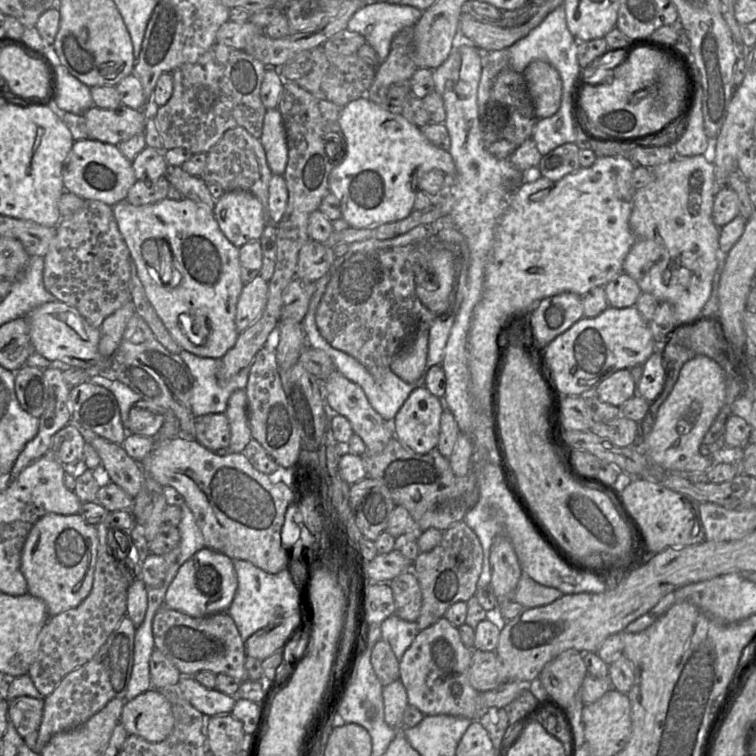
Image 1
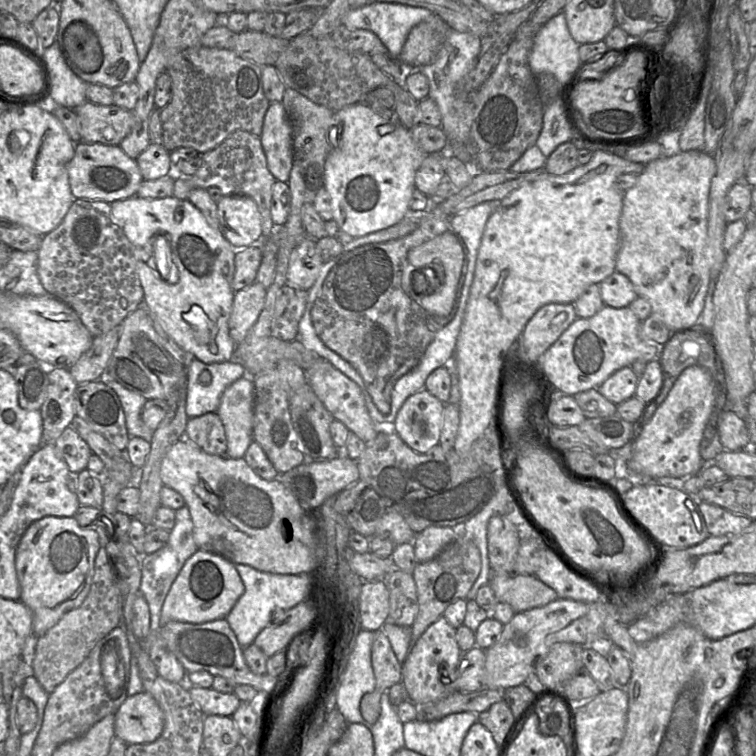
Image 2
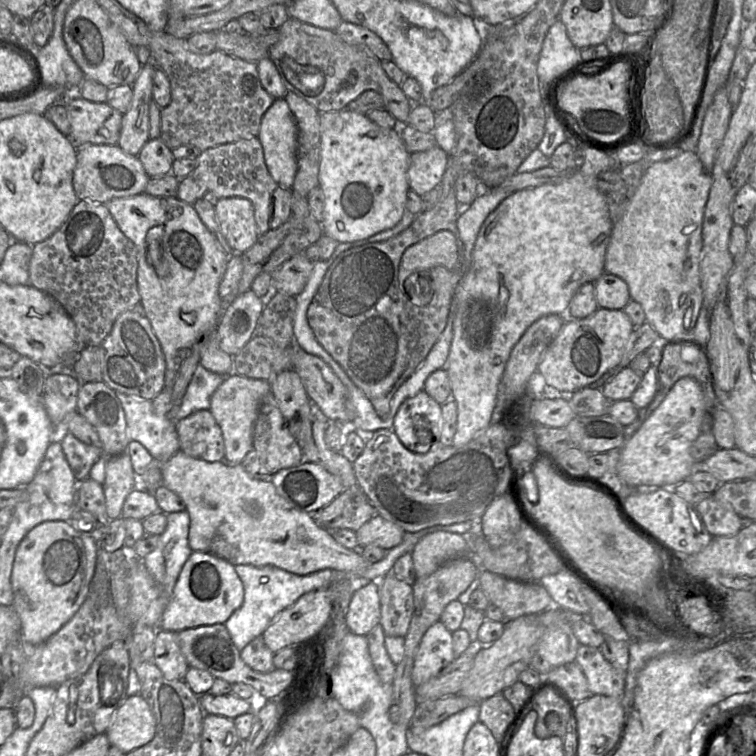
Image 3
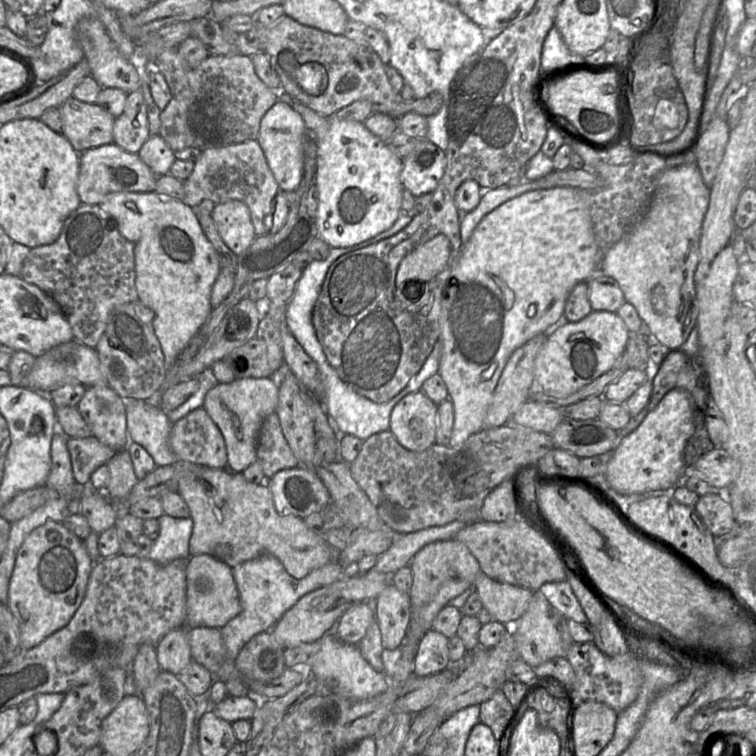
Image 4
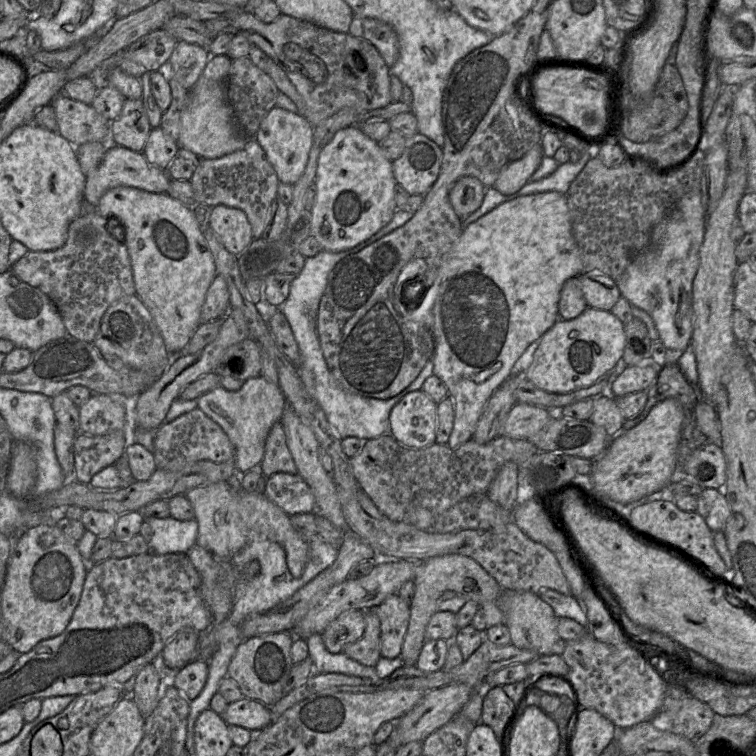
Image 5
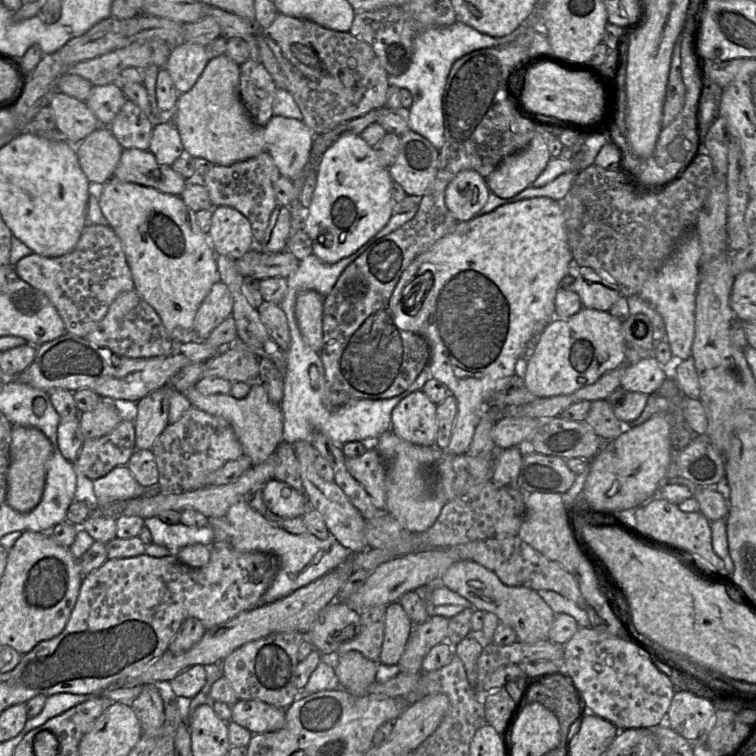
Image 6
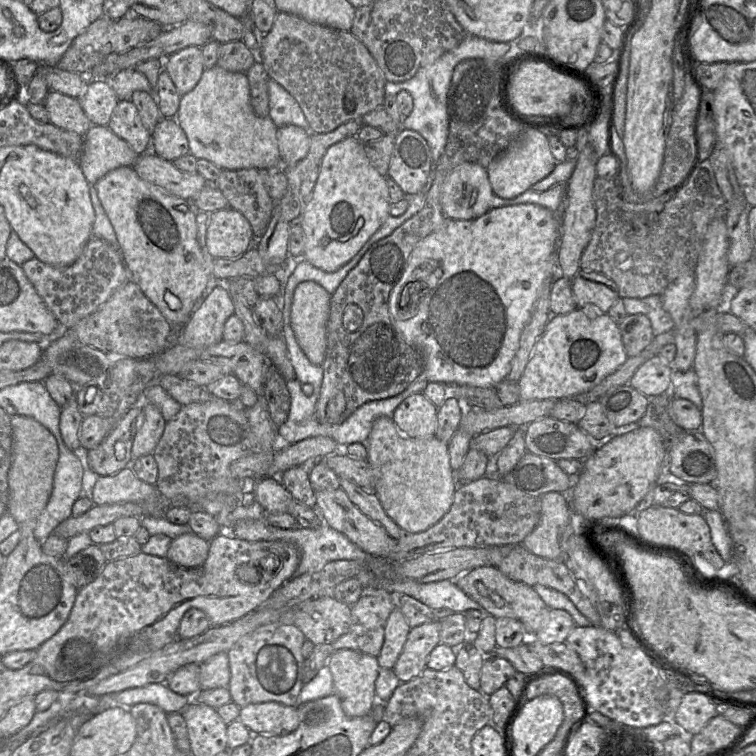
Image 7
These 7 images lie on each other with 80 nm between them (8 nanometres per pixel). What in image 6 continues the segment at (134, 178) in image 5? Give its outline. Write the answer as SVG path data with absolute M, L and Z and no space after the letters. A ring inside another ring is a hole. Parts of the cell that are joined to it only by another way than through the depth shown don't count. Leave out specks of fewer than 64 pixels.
M124 149L113 178L180 196L187 180L171 166L159 164L150 151Z

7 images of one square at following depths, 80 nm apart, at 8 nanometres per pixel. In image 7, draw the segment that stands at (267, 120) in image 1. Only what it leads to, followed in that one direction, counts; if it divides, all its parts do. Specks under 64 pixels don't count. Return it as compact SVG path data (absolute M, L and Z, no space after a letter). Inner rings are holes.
M289 124L279 127L277 141L283 166L293 166L309 151L311 131Z

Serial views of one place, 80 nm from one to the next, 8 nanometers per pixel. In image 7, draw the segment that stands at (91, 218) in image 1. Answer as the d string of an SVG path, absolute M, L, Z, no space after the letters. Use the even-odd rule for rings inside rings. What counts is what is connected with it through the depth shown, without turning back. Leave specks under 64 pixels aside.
M94 236L88 240L79 258L69 266L51 266L34 257L21 267L63 330L71 329L95 312L114 291L129 280L129 271L121 258L121 252Z

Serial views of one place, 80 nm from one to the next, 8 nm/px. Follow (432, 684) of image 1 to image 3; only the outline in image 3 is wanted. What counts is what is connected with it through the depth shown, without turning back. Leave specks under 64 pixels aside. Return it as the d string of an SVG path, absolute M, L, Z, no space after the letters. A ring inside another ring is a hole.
M440 620L426 631L414 658L412 682L415 687L436 676L455 660L452 633Z

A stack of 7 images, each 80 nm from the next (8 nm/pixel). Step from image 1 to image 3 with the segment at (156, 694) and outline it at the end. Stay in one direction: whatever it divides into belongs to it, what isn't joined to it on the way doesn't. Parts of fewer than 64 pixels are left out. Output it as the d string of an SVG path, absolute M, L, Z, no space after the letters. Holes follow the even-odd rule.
M133 695L113 714L106 731L112 746L124 754L150 742L156 730L155 717L145 699Z

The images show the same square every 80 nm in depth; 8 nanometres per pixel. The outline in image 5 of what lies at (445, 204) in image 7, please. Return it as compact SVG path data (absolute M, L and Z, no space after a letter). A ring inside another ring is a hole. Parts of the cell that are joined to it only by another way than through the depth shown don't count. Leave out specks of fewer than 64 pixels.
M473 176L460 178L449 192L449 200L455 213L462 219L475 212L483 202L486 188Z

